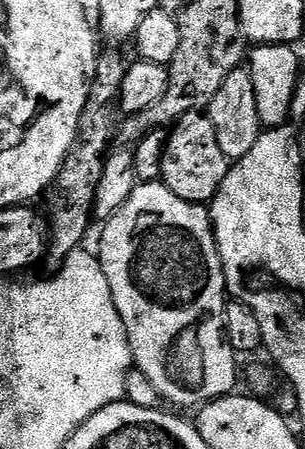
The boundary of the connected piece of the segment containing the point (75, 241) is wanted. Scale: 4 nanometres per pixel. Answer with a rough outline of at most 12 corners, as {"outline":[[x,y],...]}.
{"outline":[[99,52],[73,147],[49,190],[47,270],[83,248],[124,120],[128,68]]}

